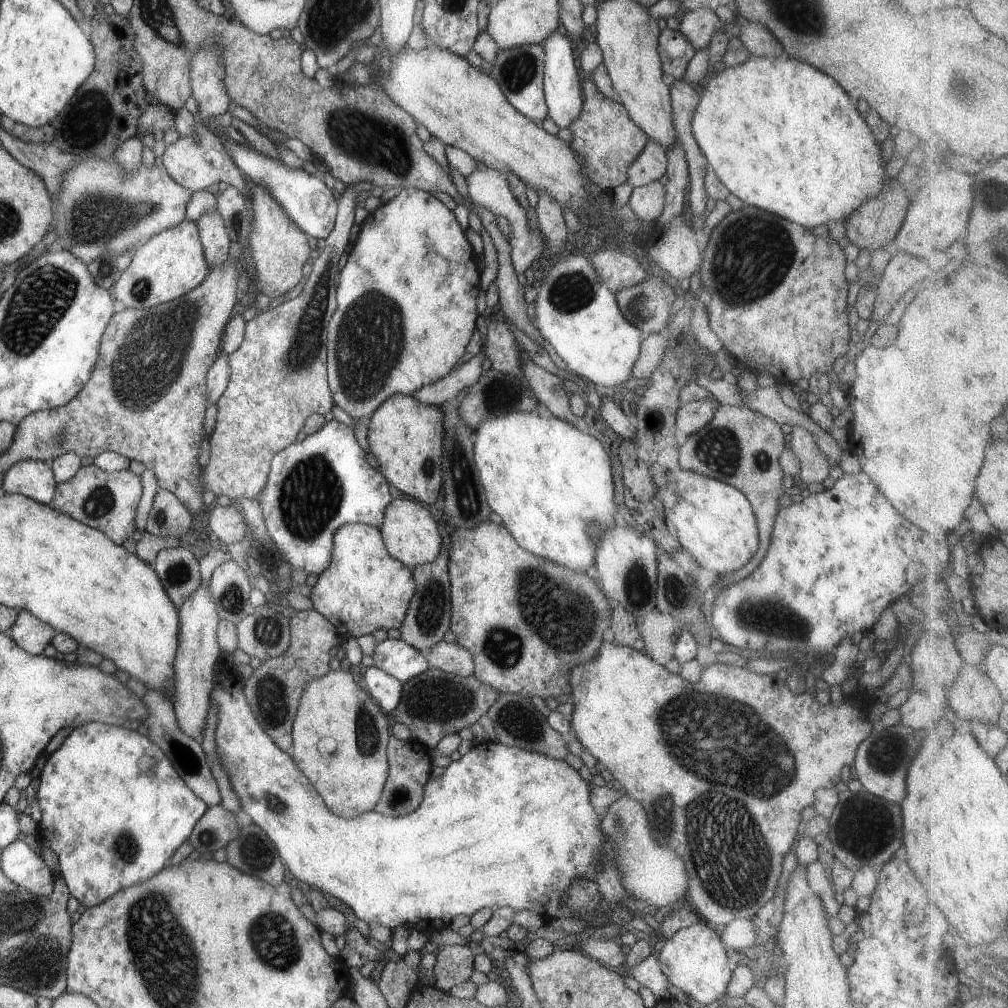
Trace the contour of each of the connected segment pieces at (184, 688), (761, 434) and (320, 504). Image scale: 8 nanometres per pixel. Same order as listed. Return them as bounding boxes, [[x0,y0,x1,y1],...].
[[172,581,221,743],[678,405,786,560],[256,419,394,575]]

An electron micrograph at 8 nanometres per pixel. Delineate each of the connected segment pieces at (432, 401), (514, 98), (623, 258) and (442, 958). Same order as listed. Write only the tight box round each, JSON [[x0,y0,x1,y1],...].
[[412,355,483,407],[488,43,547,123],[590,248,648,294],[432,945,475,992]]

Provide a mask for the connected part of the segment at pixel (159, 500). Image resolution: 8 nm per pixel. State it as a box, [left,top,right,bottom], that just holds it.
[145,489,191,539]

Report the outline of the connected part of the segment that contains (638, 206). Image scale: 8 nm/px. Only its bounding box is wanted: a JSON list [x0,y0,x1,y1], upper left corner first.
[628,181,665,222]

